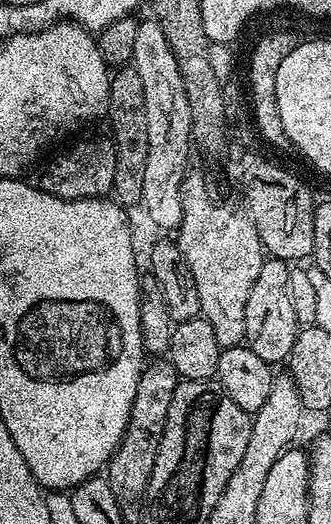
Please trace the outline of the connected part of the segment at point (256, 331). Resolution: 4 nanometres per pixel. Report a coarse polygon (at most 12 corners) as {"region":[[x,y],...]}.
{"region":[[263,259],[244,306],[245,347],[272,366],[300,327],[291,265]]}

